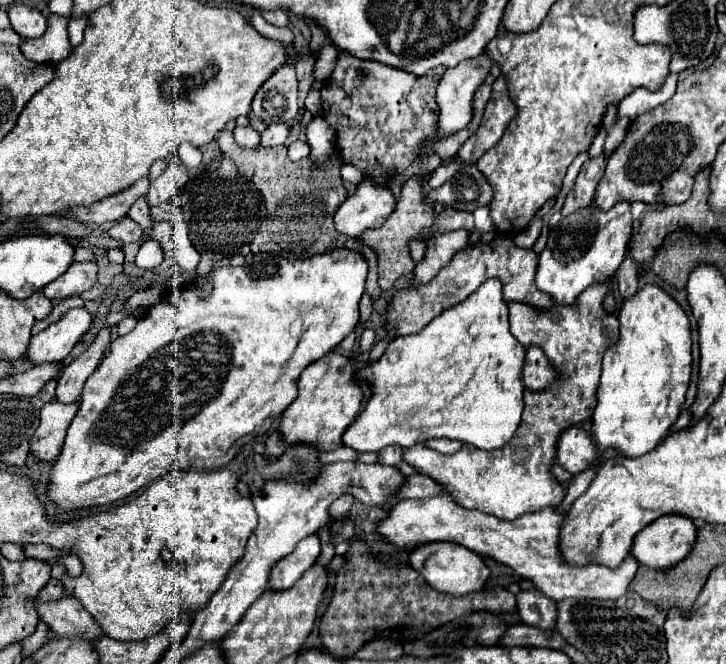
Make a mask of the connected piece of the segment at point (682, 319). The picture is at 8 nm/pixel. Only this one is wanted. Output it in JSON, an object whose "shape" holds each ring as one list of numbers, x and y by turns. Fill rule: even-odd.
{"shape":[[654,284,624,300,620,312,620,342,606,350,592,434,598,450,616,448,636,458,658,446,680,414,692,372,690,322,676,300]]}

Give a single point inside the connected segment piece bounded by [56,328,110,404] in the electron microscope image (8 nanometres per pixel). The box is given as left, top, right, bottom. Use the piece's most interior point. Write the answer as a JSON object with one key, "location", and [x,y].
{"location":[71,381]}

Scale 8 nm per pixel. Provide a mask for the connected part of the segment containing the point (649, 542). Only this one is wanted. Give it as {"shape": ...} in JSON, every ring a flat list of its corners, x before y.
{"shape":[[664,516,636,534,632,558,652,570,668,570,684,560,696,542,696,526,684,516]]}

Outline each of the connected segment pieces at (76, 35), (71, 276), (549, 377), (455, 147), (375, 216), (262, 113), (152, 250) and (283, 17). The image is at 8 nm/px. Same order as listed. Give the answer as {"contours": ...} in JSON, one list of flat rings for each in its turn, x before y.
{"contours":[[[80,16,80,18,72,18,70,24,68,24,68,30,70,30,70,42,72,42,74,48,82,42,82,32,84,32,86,20,88,20,88,16]],[[72,262,60,278,56,278,44,288,44,294,54,302,78,296,92,288,92,284,96,282,96,274,98,266,94,262]],[[538,346,526,350,526,362,522,366,522,384,530,390,544,390,544,386,556,380,556,372]],[[478,112,478,114,474,116,474,122,476,122,476,124,472,124,474,128,472,128,472,126,470,126,470,128,464,128,460,134,456,134,456,136,452,136,452,138,440,142,440,144,438,144,438,152,440,152,440,156,446,158,446,160,452,160,452,156,456,156,456,152,460,150,460,146,464,144,464,140,466,140,468,136,472,136,472,132,478,128,480,118,482,118,482,112]],[[362,182,354,196,346,198,334,214,334,226,340,234,358,238,368,228,378,228,392,214,396,200,390,190,380,190,372,182]],[[294,64,280,66,256,92,252,112,266,124,290,122,298,114,298,80]],[[146,240,136,254,136,266,144,270,154,270,160,264,162,264,162,246,154,240]],[[276,10,276,12,262,12,264,20,272,26,288,26,288,14,284,10]]]}

